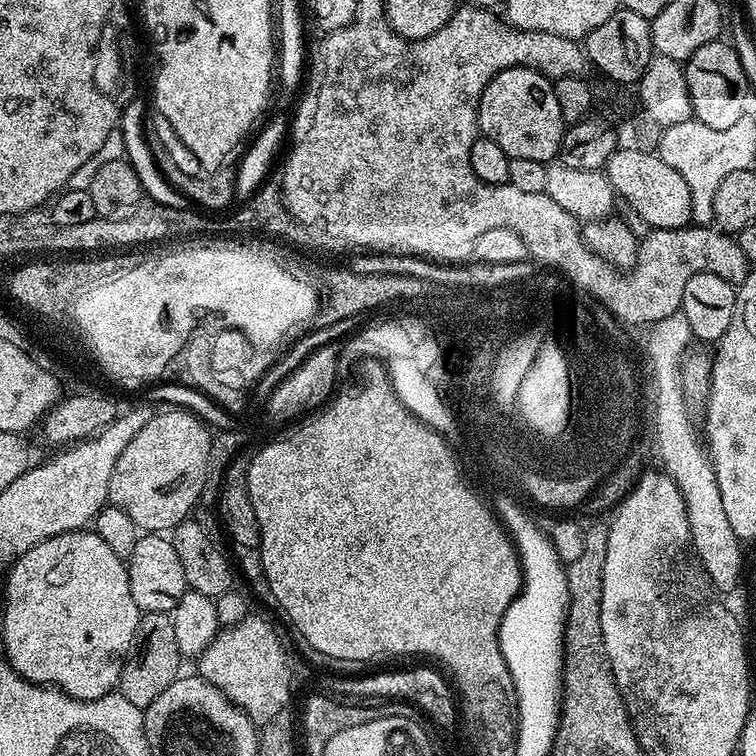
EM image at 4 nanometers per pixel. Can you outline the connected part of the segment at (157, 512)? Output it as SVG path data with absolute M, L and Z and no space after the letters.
M179 407L157 411L150 422L146 422L146 426L142 426L142 430L130 438L130 446L122 450L122 458L118 458L114 474L110 474L109 501L117 508L124 508L137 529L148 534L167 533L183 520L189 519L193 515L193 508L201 503L212 438L209 426L192 412Z

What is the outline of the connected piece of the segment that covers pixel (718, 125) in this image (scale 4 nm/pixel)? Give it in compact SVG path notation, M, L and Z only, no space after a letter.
M727 39L711 40L706 42L706 46L698 46L698 50L694 50L694 54L690 54L690 58L683 61L683 65L692 115L698 122L702 122L702 126L710 126L710 130L727 130L730 126L734 126L734 122L738 122L738 118L742 118L749 111L750 91L746 72L742 70L738 54Z

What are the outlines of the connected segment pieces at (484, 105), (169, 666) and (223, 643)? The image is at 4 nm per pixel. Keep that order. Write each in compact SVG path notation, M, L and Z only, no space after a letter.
M507 68L491 80L480 99L479 131L490 137L502 150L506 150L509 158L534 158L552 162L560 155L560 143L564 141L566 125L562 118L562 110L558 110L558 98L553 81L547 76L538 74L529 68Z
M145 612L140 617L136 627L136 637L132 640L132 650L128 653L128 659L124 661L124 669L120 675L118 691L125 696L134 706L147 708L170 682L181 675L182 657L178 650L178 641L174 635L174 622L171 615L166 612Z
M250 614L232 628L216 633L216 637L198 657L199 676L206 682L218 686L218 690L236 697L248 710L264 716L275 711L283 713L290 704L290 683L285 673L284 656L272 636L271 623L256 614Z

